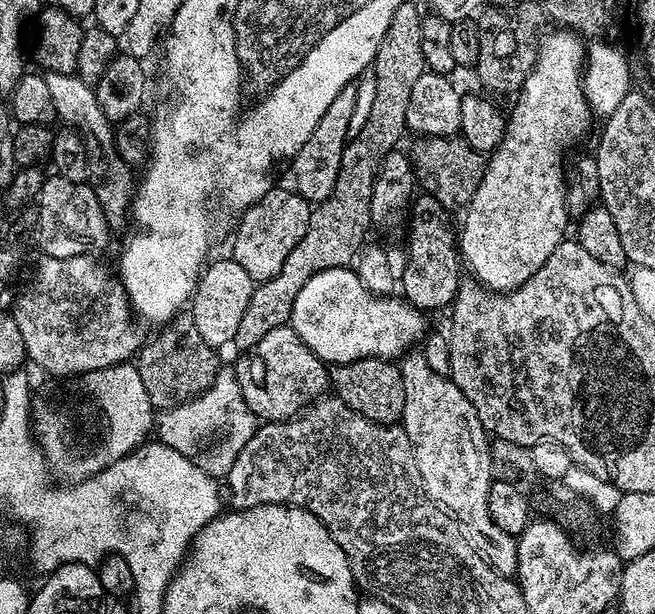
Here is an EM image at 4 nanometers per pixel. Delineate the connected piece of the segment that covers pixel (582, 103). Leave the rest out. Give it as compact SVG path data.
M554 30L538 44L538 55L524 87L515 97L516 105L506 116L502 142L487 157L484 177L478 182L478 190L463 209L464 225L458 228L458 247L463 263L477 284L493 294L513 292L538 270L542 262L554 254L554 250L566 238L564 232L570 223L566 210L566 159L564 151L572 148L588 132L594 121L594 112L584 96L582 69L586 59L586 44L572 30Z

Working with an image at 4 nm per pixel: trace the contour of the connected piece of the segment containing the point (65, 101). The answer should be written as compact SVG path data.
M49 72L44 76L44 81L50 90L50 98L54 101L56 120L61 125L73 128L74 131L80 133L84 141L88 167L87 183L91 184L109 225L116 226L116 223L123 216L127 217L130 212L130 205L134 199L134 180L132 184L134 168L118 154L116 133L113 125L106 118L106 114L102 114L102 106L98 106L96 89L75 74Z

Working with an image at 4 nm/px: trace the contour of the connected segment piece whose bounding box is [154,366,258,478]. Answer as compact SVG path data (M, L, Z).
M224 366L205 392L178 406L163 409L155 421L154 432L155 435L160 435L157 436L159 443L191 457L197 455L196 451L207 440L220 436L220 441L217 442L213 452L204 452L198 456L204 471L220 478L228 473L230 466L234 466L234 458L238 458L242 446L246 446L246 442L255 434L257 427L258 419L242 396L235 371L231 367Z

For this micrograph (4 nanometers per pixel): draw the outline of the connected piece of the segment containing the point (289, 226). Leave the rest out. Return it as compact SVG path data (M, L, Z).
M272 187L261 200L254 202L239 217L236 237L232 240L230 258L250 274L253 282L263 282L274 278L282 270L282 262L290 258L290 250L302 242L306 226L310 226L313 205L303 200L291 187Z

